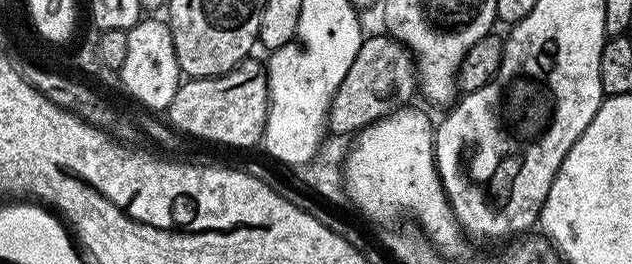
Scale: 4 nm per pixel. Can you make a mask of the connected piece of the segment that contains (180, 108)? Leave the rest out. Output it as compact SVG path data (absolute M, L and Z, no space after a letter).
M248 57L224 75L208 79L188 78L180 82L165 115L171 127L184 136L224 143L227 147L251 147L263 138L270 104L266 66L258 63L255 57Z

